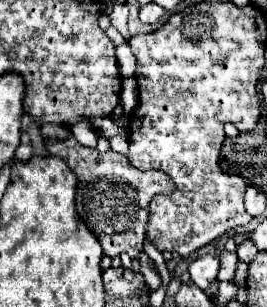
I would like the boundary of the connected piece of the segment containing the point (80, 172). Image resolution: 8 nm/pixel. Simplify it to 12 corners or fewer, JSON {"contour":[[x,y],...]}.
{"contour":[[74,135],[48,155],[78,179],[76,211],[104,255],[140,259],[154,195],[174,191]]}

